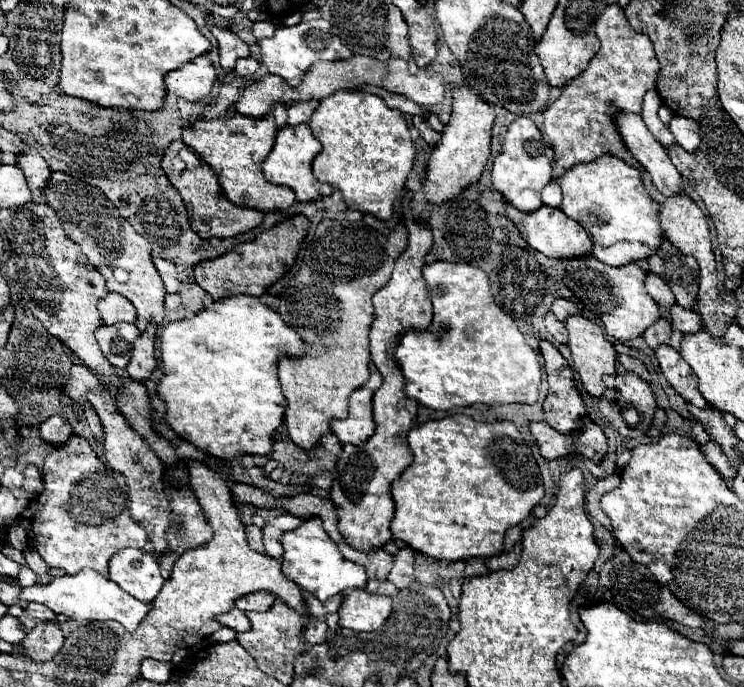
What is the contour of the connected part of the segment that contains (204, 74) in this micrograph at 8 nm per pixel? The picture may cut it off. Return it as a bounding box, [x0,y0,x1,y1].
[164,55,216,103]

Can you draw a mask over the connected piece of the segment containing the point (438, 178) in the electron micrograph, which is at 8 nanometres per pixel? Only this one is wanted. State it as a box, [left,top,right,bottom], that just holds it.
[412,89,494,219]

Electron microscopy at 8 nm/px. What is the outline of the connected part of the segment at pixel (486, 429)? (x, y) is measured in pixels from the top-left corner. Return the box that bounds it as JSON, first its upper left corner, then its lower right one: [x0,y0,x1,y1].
[390,415,544,561]

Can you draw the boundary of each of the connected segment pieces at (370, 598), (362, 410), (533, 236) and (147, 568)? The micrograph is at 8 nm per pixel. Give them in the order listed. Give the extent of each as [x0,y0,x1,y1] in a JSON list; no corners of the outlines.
[[340,589,392,631],[332,371,382,447],[506,203,592,259],[110,549,164,603]]

